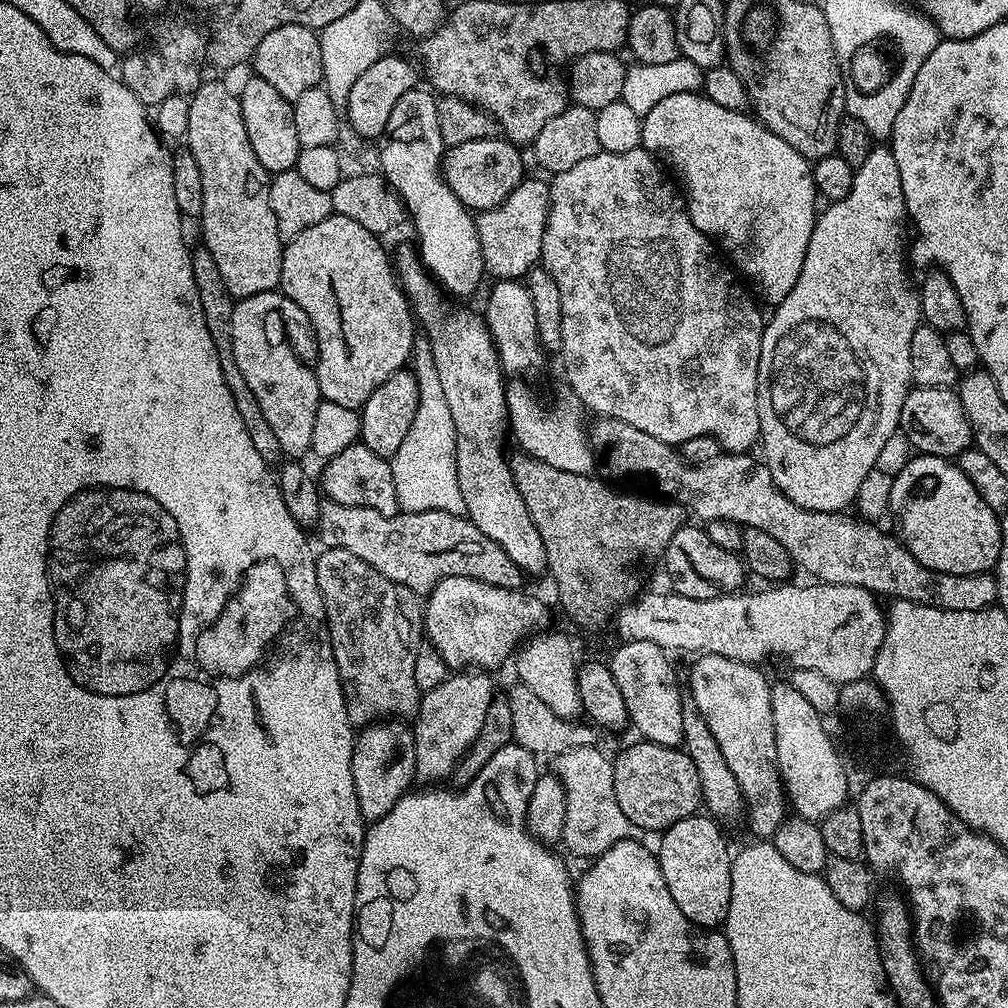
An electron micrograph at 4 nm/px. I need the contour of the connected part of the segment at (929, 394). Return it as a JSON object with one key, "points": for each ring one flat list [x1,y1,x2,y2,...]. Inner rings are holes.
{"points":[[913,387,906,402,902,402,899,431,917,453,926,456,956,458,973,447,972,427,962,410,959,395,952,388]]}

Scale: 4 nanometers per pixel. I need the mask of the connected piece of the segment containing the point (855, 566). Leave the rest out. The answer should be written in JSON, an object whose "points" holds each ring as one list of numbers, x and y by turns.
{"points":[[605,416,595,421,597,424,590,429,590,443,595,456,600,464,612,476,645,476,654,487,657,488,661,497,667,498,677,504,683,506,689,513,692,512,700,519,700,522,707,522,709,520,733,520,738,522,744,528,757,528,758,530,766,530,766,534,770,534,770,538,778,538,778,542,782,542,782,546,786,546,786,554,790,554,793,565,797,569,805,568,809,572,813,581,821,584,849,584,850,586,862,586,867,588,873,594,879,594,881,597,895,598,898,600,909,600,910,602,918,602,922,606,934,606,938,610,970,610,977,612,983,608,993,607,997,603,996,595,998,594,998,586,996,585,996,578,992,572,979,572,978,574,942,574,930,570,926,566,922,566,922,562,918,562,918,558,914,558,914,554,910,554,910,550,903,544,895,535,891,536,888,532,883,532,880,528,875,528,875,523,869,522,864,518,857,518,855,515,848,516,844,512,815,512,814,510,806,510,802,506,798,506,794,502,790,502,790,498,786,498,786,494,782,494,782,490,778,490,778,486,774,482,774,478,770,474,768,465,764,463,763,459,752,457,752,454,721,454,717,460,710,462,706,466,694,466,687,464,683,458,680,457,679,451,673,445,662,442,658,438,653,438,650,434,645,434,642,430,630,426,626,422,616,420,613,416]]}

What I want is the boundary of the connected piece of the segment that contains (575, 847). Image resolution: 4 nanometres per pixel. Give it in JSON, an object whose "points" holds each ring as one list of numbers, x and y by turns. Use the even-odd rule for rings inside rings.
{"points":[[593,746,566,750,566,754,551,761,551,771,562,782,566,794,563,847,568,847,576,856,588,856,587,858,600,856,610,850,610,846,633,839,638,832,634,822,622,814,618,798,614,798,612,760,604,757,598,749,599,747]]}

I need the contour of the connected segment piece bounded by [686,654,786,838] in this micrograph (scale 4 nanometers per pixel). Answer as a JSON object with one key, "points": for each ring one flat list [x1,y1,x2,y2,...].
{"points":[[718,654,697,655,688,672,687,691,692,692,698,710,710,728,726,763,738,780,738,786,744,795,746,806,746,823,756,838,771,838,778,826,786,818,786,793,784,782,780,778,778,766,778,746,774,742,774,714,770,710,772,684,754,664,743,664,734,658,722,658]]}

